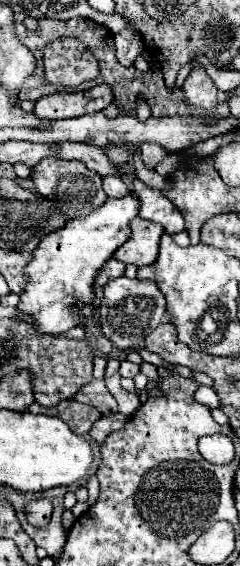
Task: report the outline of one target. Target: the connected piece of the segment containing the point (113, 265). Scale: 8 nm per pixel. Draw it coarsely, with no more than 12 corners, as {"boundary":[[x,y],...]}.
{"boundary":[[107,260],[93,280],[93,304],[99,308],[103,286],[123,276],[125,264]]}

